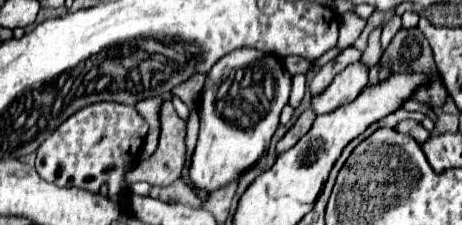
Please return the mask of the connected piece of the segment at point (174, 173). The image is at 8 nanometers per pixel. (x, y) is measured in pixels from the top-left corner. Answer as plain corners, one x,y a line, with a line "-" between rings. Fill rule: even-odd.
164,101
160,107
160,141
158,149
144,161
140,161
132,171
126,173
126,185
132,185
136,181
148,181
150,185
166,187
182,177
184,163
186,163
186,121
178,117
178,113
172,107
172,101

